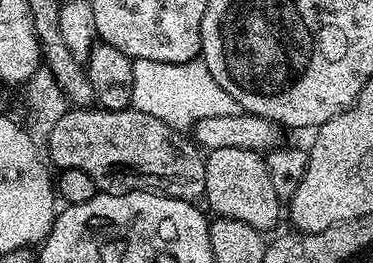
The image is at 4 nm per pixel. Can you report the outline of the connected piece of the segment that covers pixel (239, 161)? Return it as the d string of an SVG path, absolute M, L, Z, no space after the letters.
M223 147L219 150L209 150L205 159L204 201L210 204L209 212L219 217L238 219L240 223L248 223L248 227L269 231L278 221L280 201L275 197L266 174L265 156L261 152L254 152L253 149Z

